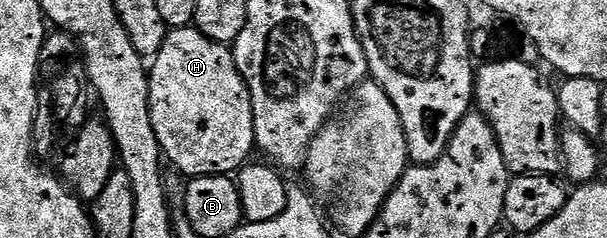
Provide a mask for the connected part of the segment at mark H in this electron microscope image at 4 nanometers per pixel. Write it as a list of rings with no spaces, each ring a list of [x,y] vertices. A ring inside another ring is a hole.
[[[175,28],[168,33],[161,52],[155,55],[149,66],[149,109],[151,110],[151,119],[153,120],[153,132],[157,132],[157,140],[159,141],[159,146],[163,149],[164,159],[170,165],[172,162],[181,173],[187,174],[186,177],[188,179],[213,176],[214,174],[234,175],[252,157],[252,155],[250,156],[251,150],[253,154],[253,151],[256,149],[251,93],[241,76],[241,72],[237,68],[234,53],[224,43],[209,40],[197,29]]]

